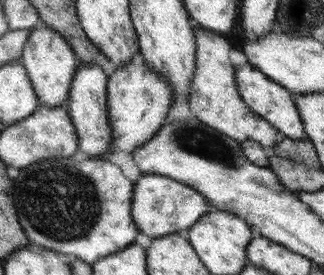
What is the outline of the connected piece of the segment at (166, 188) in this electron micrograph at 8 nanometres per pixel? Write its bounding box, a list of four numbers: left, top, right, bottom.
[133,174,212,239]

